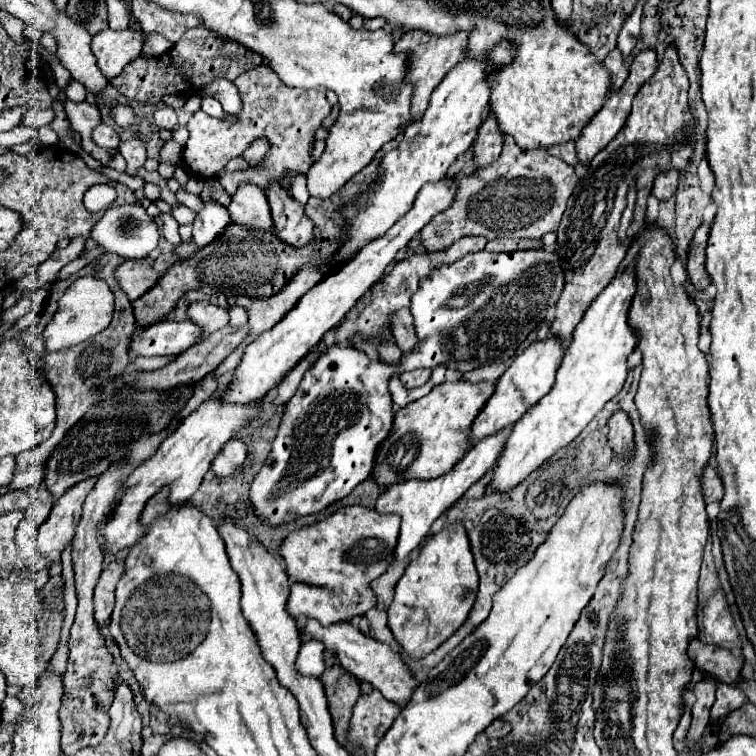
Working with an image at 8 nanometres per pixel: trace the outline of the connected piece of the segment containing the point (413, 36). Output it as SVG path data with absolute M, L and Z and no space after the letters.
M412 29L406 31L398 41L396 41L396 51L410 53L410 71L408 71L408 81L416 85L414 97L412 97L412 117L422 115L428 107L428 99L436 85L444 79L444 75L462 61L464 49L468 45L468 33L454 33L450 37L436 37L430 33L424 33L422 29Z

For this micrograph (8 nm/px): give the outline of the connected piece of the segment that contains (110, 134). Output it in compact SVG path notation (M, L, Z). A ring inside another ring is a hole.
M100 123L100 125L94 129L92 139L94 139L94 143L96 143L98 147L104 147L104 149L118 149L118 145L120 145L118 133L116 133L110 125L106 125L106 123Z

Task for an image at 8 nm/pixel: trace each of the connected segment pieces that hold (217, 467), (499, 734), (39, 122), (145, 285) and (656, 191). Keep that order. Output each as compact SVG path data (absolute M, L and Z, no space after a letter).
M232 439L216 455L216 459L212 461L210 469L214 471L216 477L228 477L244 463L244 459L246 459L246 445L240 439Z
M496 719L486 731L484 731L488 737L496 737L496 739L502 739L502 737L506 737L508 733L510 733L510 725L506 723L506 721L502 721L502 719Z
M49 107L45 110L30 109L23 117L20 126L30 126L40 128L44 125L49 125L54 118L54 110Z
M130 259L116 269L116 279L120 281L120 287L126 291L130 301L136 301L148 293L148 289L152 289L160 277L162 273L154 271L152 265L148 265L144 259Z
M670 169L670 171L662 171L662 173L658 173L658 175L656 175L656 181L654 181L652 195L658 197L660 201L670 199L670 197L676 193L678 177L680 177L680 171L676 171L676 169Z

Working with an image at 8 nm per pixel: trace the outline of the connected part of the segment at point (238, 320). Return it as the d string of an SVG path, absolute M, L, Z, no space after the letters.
M232 307L230 309L230 325L236 325L236 327L240 327L240 325L244 325L248 321L248 315L246 315L246 309L244 307Z

